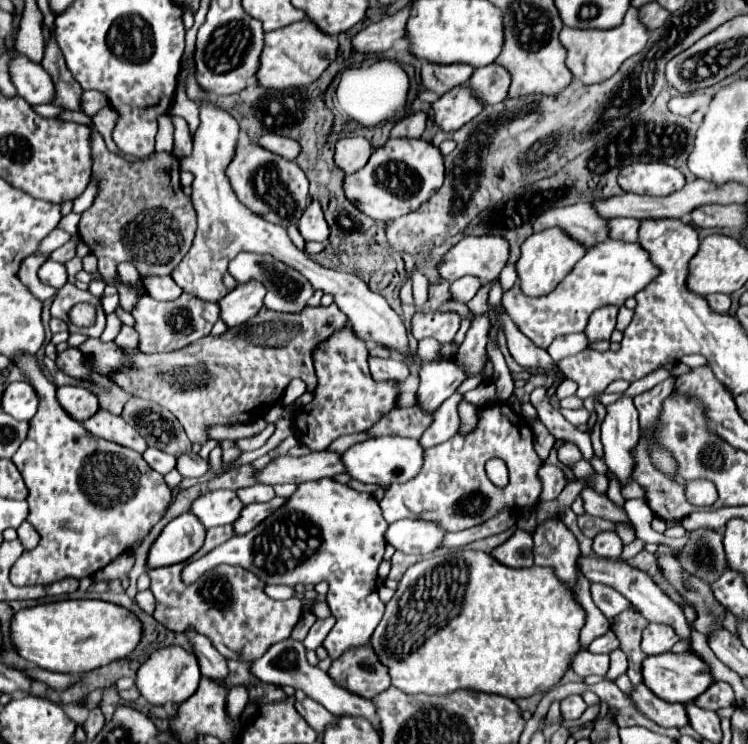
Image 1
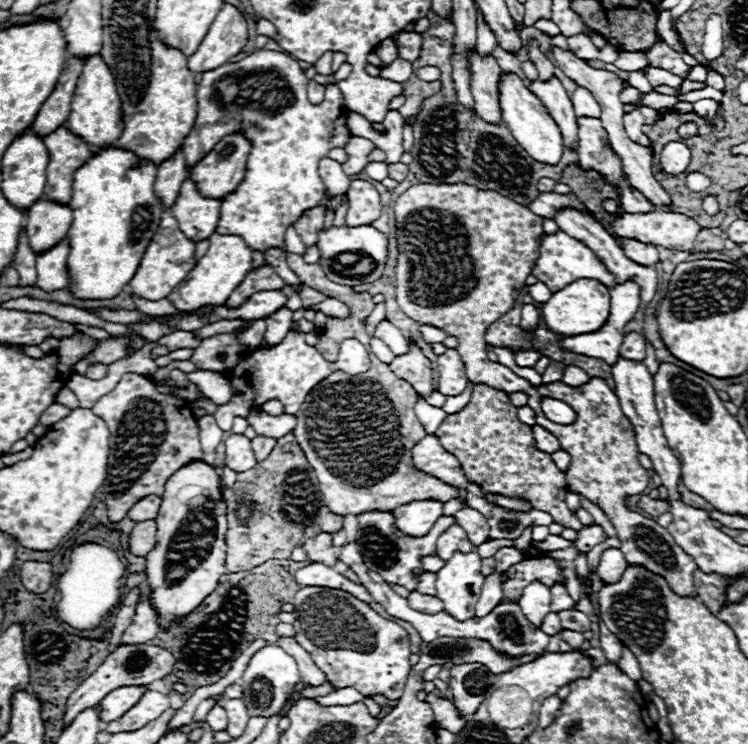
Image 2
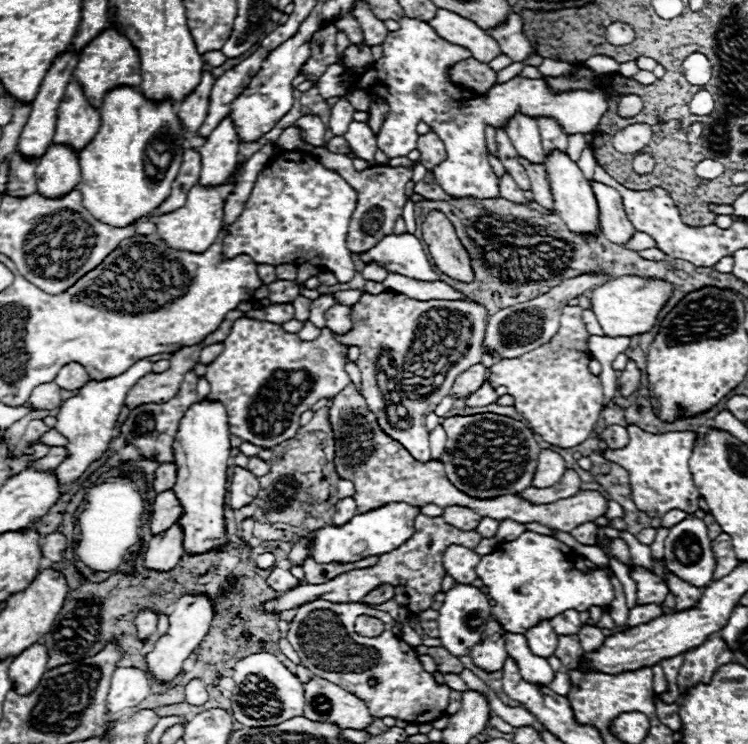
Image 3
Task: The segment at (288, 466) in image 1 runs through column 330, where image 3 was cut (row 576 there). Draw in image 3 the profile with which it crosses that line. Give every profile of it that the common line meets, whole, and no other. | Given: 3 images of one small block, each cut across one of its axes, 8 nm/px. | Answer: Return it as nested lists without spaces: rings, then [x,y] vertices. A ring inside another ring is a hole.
[[[452,544],[448,552],[444,552],[444,568],[446,574],[450,574],[456,582],[472,584],[476,580],[476,566],[480,562],[480,556],[464,546]]]

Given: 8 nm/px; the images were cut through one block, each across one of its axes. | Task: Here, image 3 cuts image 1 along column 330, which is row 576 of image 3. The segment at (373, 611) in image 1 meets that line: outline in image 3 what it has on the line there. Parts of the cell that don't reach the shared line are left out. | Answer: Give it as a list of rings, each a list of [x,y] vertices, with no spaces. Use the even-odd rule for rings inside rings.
[[[524,532],[520,538],[512,540],[512,542],[502,542],[498,544],[498,548],[488,554],[482,556],[476,574],[478,578],[488,586],[488,594],[490,598],[496,602],[492,606],[492,614],[498,616],[498,622],[514,634],[524,634],[528,628],[532,628],[540,618],[552,620],[554,616],[558,616],[560,612],[566,610],[588,610],[590,606],[610,606],[610,602],[614,600],[614,588],[610,581],[612,574],[610,569],[596,567],[589,569],[586,574],[577,570],[573,562],[568,560],[568,554],[572,550],[562,544],[560,540],[552,538],[552,536],[544,536],[544,534],[536,534],[536,532]],[[634,566],[630,568],[630,576],[636,580],[636,604],[662,604],[666,594],[668,594],[668,586],[664,584],[662,578],[658,578],[656,574],[652,574],[646,568]]]

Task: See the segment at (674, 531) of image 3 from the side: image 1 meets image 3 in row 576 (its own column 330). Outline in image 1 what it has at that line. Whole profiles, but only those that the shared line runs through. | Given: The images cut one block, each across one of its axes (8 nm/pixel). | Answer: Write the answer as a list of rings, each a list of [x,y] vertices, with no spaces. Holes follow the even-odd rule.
[[[282,640],[278,644],[274,644],[272,648],[268,648],[268,652],[256,660],[252,660],[248,666],[250,666],[250,672],[254,678],[258,678],[260,682],[264,684],[276,684],[276,686],[294,686],[294,688],[300,688],[306,692],[306,696],[310,698],[316,698],[326,710],[330,710],[334,716],[340,716],[340,714],[348,714],[348,716],[360,716],[360,718],[366,718],[370,720],[376,728],[380,726],[376,720],[376,708],[370,700],[364,700],[360,696],[352,696],[352,692],[344,692],[344,688],[338,688],[336,684],[332,684],[330,676],[326,672],[322,672],[318,666],[310,666],[306,662],[306,648],[302,642],[294,642],[294,640]]]

